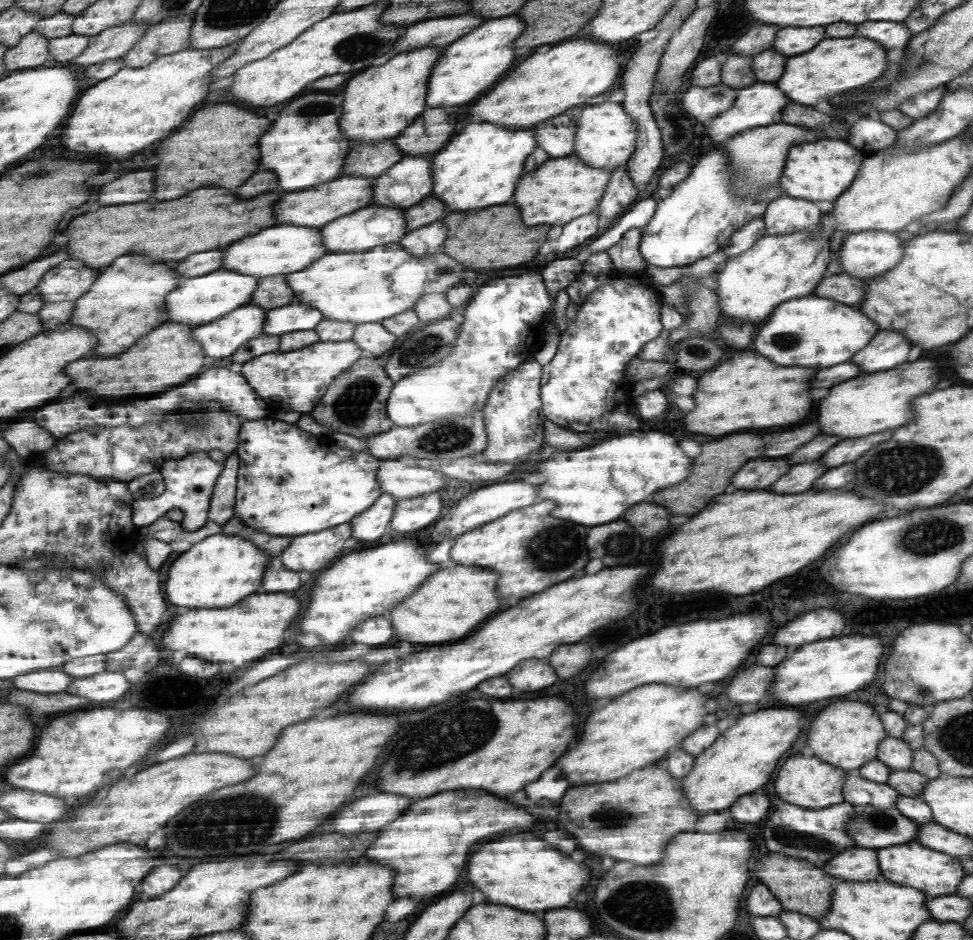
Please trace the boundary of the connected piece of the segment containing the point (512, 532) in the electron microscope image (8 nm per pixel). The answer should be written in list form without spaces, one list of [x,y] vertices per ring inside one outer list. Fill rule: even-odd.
[[[548,500],[514,510],[502,520],[484,524],[472,532],[456,538],[450,556],[462,566],[480,566],[502,576],[502,598],[526,598],[556,582],[568,580],[574,572],[582,570],[588,562],[586,556],[586,526],[574,524],[570,520],[552,518],[550,510],[554,504]],[[544,518],[544,524],[542,524]],[[554,558],[554,560],[552,560]]]

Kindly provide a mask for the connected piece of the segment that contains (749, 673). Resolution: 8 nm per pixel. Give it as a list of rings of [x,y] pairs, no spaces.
[[[752,666],[742,668],[738,676],[734,676],[726,688],[726,698],[734,704],[754,704],[760,702],[764,696],[768,696],[770,680],[774,678],[774,670],[766,666]]]

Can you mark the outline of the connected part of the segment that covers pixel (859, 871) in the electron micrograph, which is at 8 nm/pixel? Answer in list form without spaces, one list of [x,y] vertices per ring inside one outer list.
[[[850,848],[834,856],[834,860],[826,862],[823,868],[832,876],[838,876],[840,881],[866,882],[876,880],[880,876],[876,852],[868,848]]]

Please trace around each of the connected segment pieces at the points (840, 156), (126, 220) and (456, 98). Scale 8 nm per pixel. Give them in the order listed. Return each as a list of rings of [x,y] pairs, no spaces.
[[[818,140],[812,144],[800,144],[786,158],[782,170],[786,172],[786,178],[781,179],[780,188],[784,188],[786,190],[784,193],[788,196],[798,196],[814,202],[818,200],[834,202],[844,194],[844,190],[848,190],[852,180],[856,178],[862,160],[864,160],[862,152],[842,140]]]
[[[202,188],[202,190],[198,190],[198,192],[190,192],[190,196],[184,196],[182,200],[170,200],[168,204],[166,202],[152,202],[152,206],[150,206],[150,202],[140,202],[140,204],[120,204],[120,206],[102,206],[102,208],[98,208],[96,212],[86,212],[86,214],[82,214],[82,216],[76,216],[76,218],[72,218],[70,220],[70,226],[68,226],[68,230],[70,230],[70,242],[66,244],[66,250],[70,250],[70,258],[74,258],[74,260],[82,260],[82,264],[88,264],[90,268],[104,268],[104,266],[110,266],[112,264],[112,260],[114,258],[118,258],[118,256],[126,256],[126,254],[138,254],[138,256],[152,256],[152,258],[156,258],[156,260],[182,260],[182,258],[186,258],[188,254],[194,254],[194,252],[206,252],[206,250],[214,250],[214,248],[226,248],[228,244],[232,244],[232,242],[236,242],[236,240],[240,240],[240,238],[244,238],[244,236],[250,236],[250,234],[256,234],[256,232],[260,232],[262,228],[266,228],[266,226],[271,227],[274,224],[274,220],[277,218],[272,218],[272,204],[276,202],[276,198],[278,198],[280,194],[264,194],[264,196],[256,196],[256,198],[252,198],[252,200],[238,200],[238,198],[234,198],[228,190],[222,190],[222,188]]]
[[[494,18],[486,20],[482,28],[476,28],[472,34],[462,36],[462,40],[450,44],[446,48],[446,56],[438,60],[438,68],[434,68],[434,76],[430,76],[430,106],[458,106],[472,102],[486,94],[496,80],[500,80],[514,64],[512,42],[524,32],[522,20]]]

